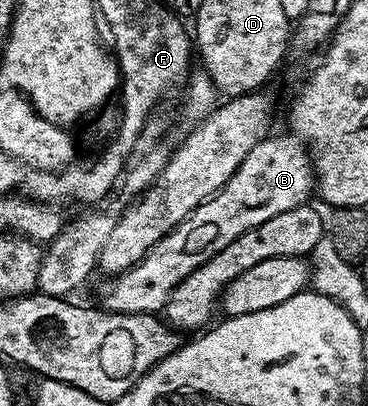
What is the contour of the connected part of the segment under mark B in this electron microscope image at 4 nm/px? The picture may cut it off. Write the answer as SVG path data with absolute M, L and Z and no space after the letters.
M274 133L260 141L260 145L256 145L256 149L252 149L252 153L248 153L248 157L240 161L240 169L236 169L236 173L228 177L225 185L211 199L200 204L183 223L167 233L135 267L130 267L106 281L102 287L102 303L106 306L103 308L116 315L152 315L161 312L176 285L180 285L184 277L198 271L200 265L212 261L212 257L216 257L220 249L228 249L228 245L232 245L236 237L244 237L248 229L256 229L256 225L272 221L272 217L277 217L279 213L288 213L288 209L303 206L316 187L312 156L293 134L285 134Z

